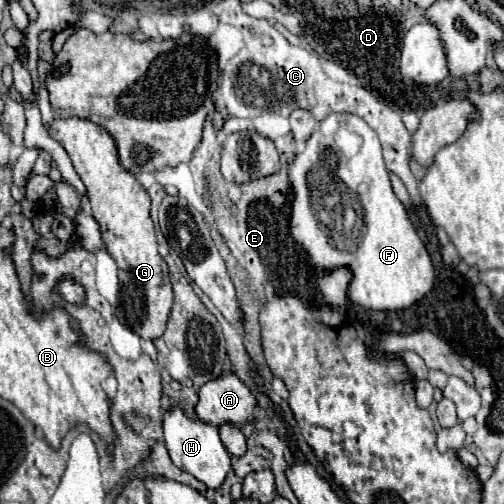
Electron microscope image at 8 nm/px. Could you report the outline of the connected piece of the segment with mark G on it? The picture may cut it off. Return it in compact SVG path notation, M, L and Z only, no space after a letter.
M55 118L47 132L67 150L75 170L87 186L87 196L91 200L95 220L101 226L105 248L119 266L119 300L127 324L145 340L159 338L165 332L171 312L173 290L167 262L157 252L155 228L149 216L151 198L147 190L139 184L135 174L121 166L113 136L99 124L81 118Z

